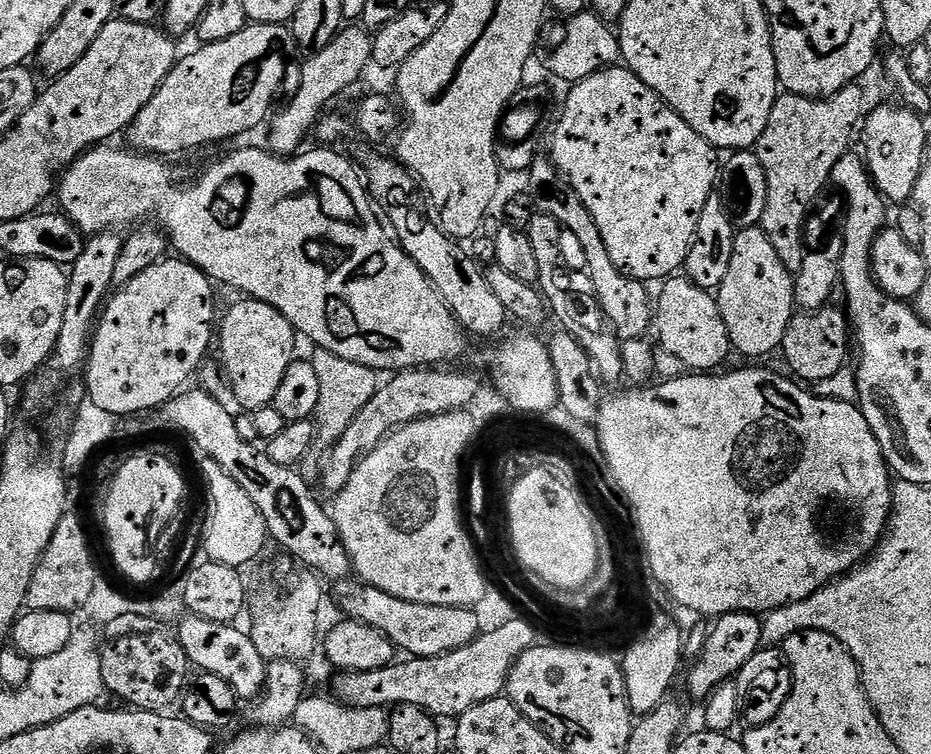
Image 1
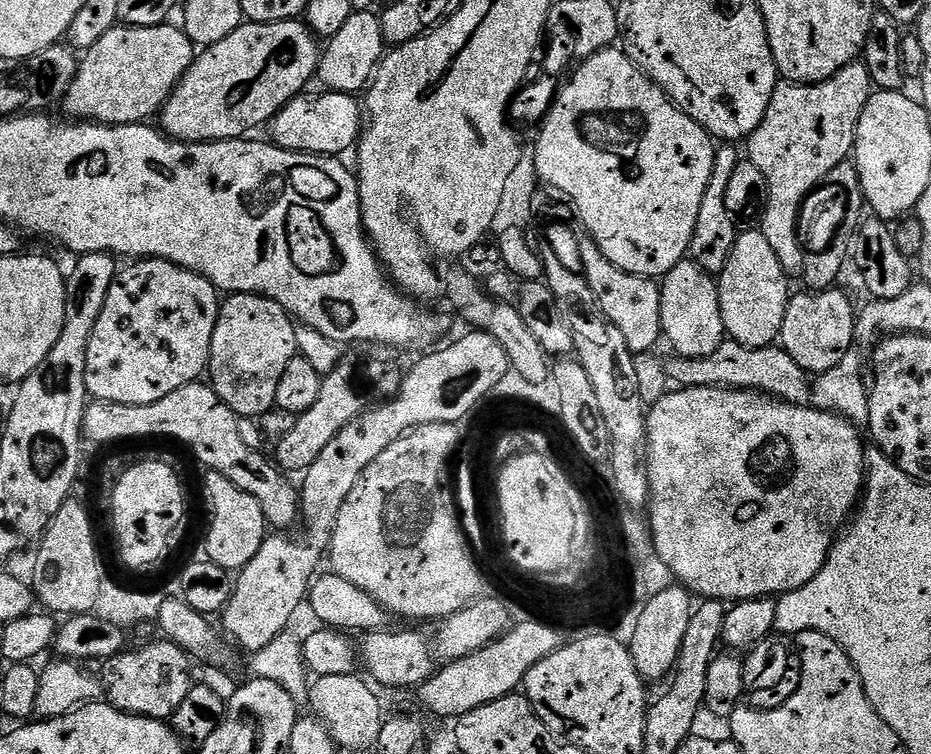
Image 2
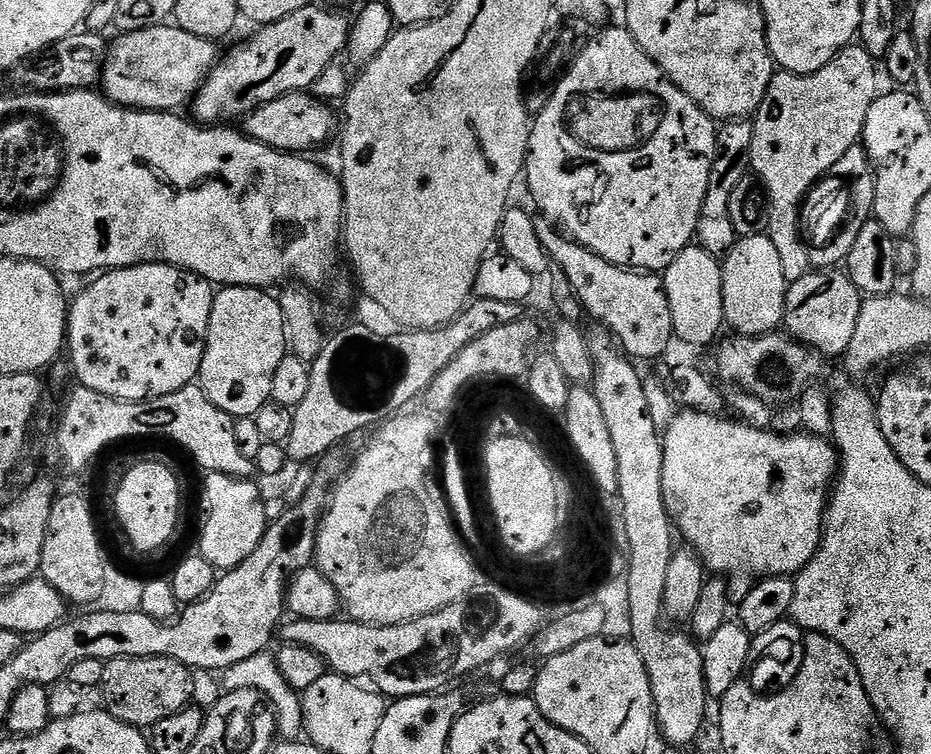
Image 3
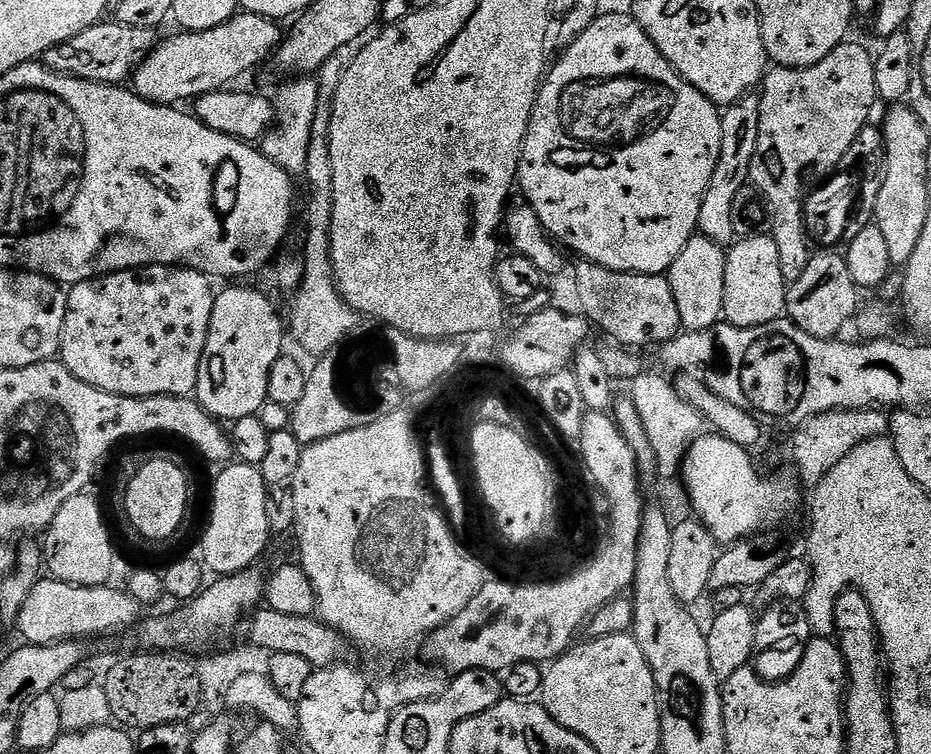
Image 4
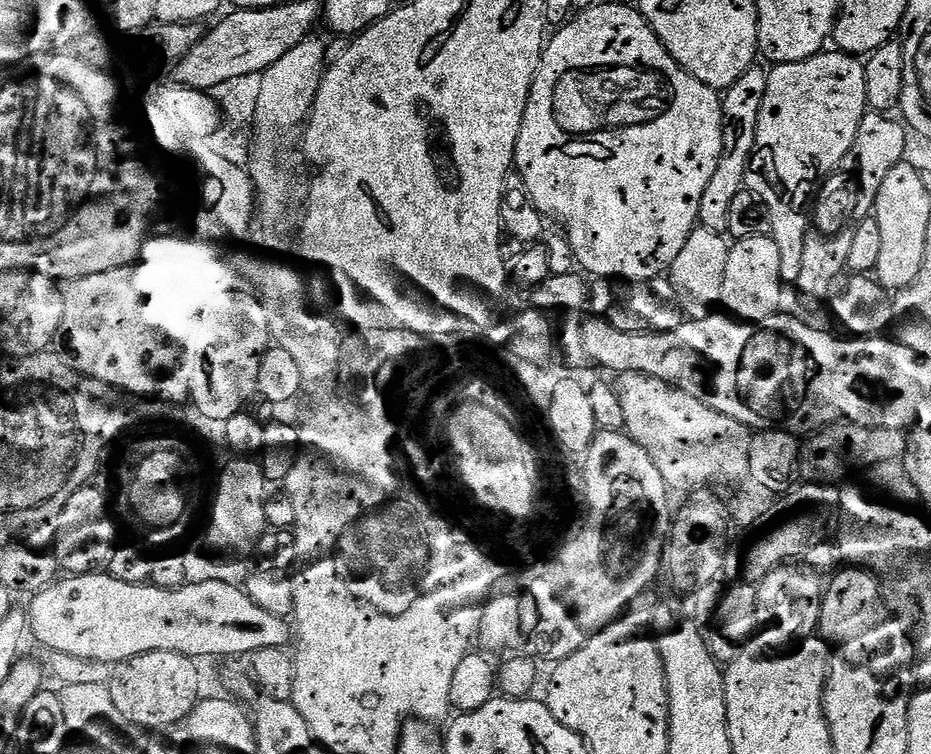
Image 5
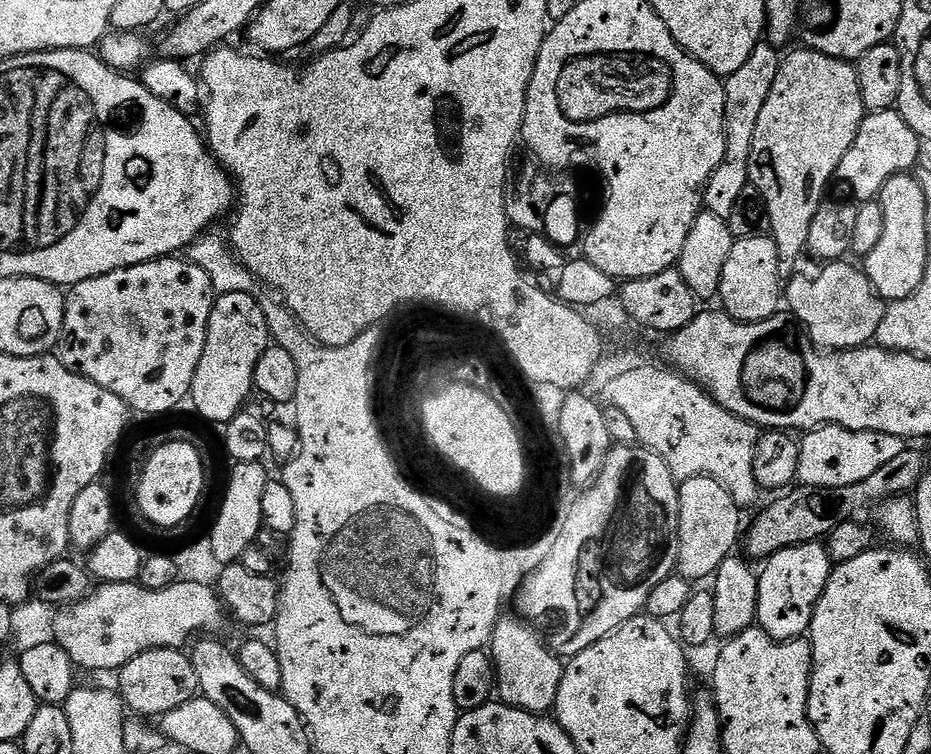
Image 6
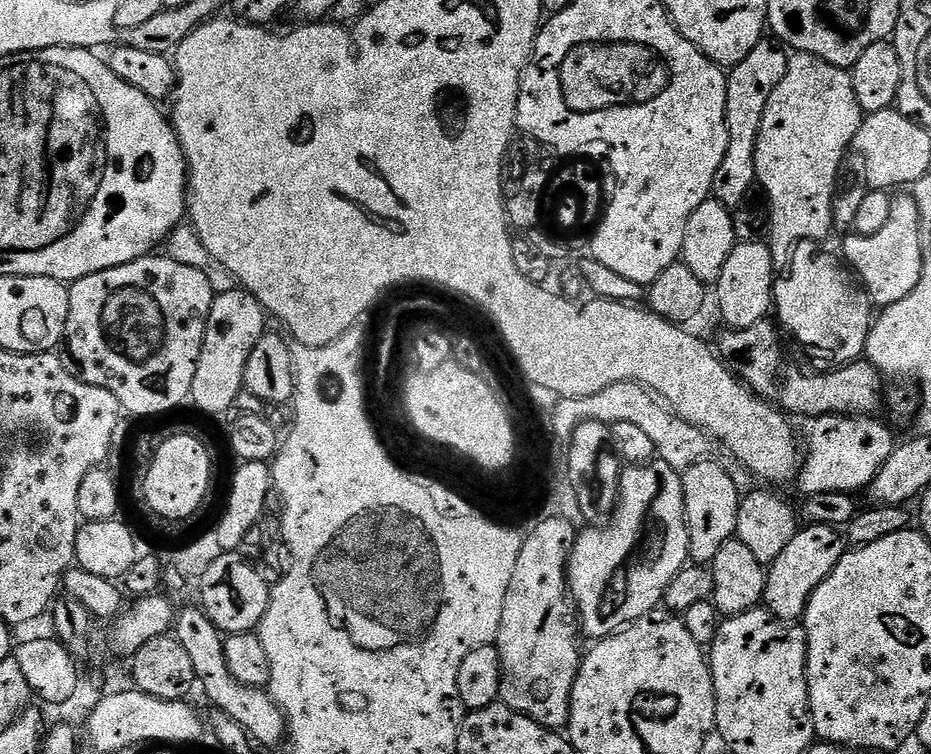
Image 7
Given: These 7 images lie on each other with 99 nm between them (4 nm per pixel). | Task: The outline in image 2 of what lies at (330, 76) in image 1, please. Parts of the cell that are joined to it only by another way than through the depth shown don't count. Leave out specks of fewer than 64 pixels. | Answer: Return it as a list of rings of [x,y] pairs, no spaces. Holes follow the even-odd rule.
[[[372,10],[352,12],[350,18],[346,18],[346,26],[342,26],[342,30],[338,30],[338,34],[331,36],[327,44],[321,51],[320,67],[317,69],[316,76],[323,83],[321,85],[329,91],[361,93],[371,83],[380,61],[386,55],[380,18]]]

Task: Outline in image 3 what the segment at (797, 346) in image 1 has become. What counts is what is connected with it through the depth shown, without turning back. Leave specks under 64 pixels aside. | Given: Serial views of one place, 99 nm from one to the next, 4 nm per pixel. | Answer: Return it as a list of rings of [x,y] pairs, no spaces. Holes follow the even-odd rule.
[[[813,270],[789,285],[783,325],[793,339],[819,355],[840,358],[848,351],[863,301],[863,295],[847,273],[840,270]]]

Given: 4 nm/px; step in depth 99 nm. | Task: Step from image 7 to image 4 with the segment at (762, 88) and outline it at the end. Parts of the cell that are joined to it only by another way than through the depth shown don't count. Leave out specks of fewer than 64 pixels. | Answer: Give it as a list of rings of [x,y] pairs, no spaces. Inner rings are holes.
[[[749,94],[738,102],[727,105],[720,117],[722,122],[722,150],[718,154],[718,166],[714,166],[714,178],[710,178],[710,186],[706,186],[706,194],[702,198],[702,210],[698,210],[699,235],[710,238],[710,242],[721,246],[728,246],[737,239],[734,234],[733,207],[734,197],[738,190],[742,190],[749,183],[752,174],[752,159],[754,150],[760,144],[758,142],[758,122],[760,121],[759,95]]]

